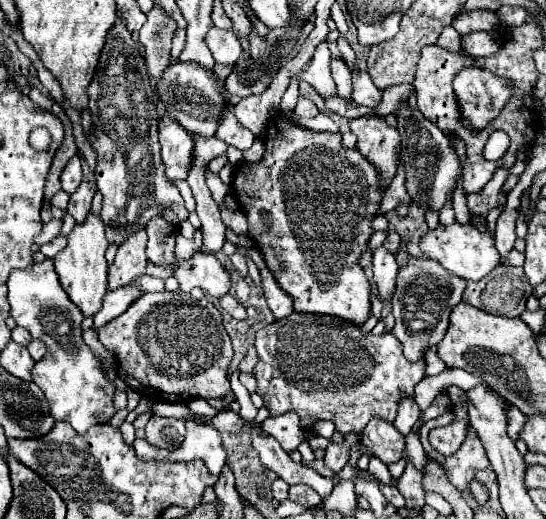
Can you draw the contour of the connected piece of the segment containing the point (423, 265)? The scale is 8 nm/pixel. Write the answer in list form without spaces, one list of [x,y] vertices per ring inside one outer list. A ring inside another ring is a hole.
[[[408,256],[408,266],[398,270],[396,290],[392,296],[392,314],[396,318],[392,334],[402,342],[406,360],[422,360],[424,354],[444,338],[444,332],[448,328],[448,316],[452,308],[462,300],[464,290],[466,280],[450,274],[438,262]]]

